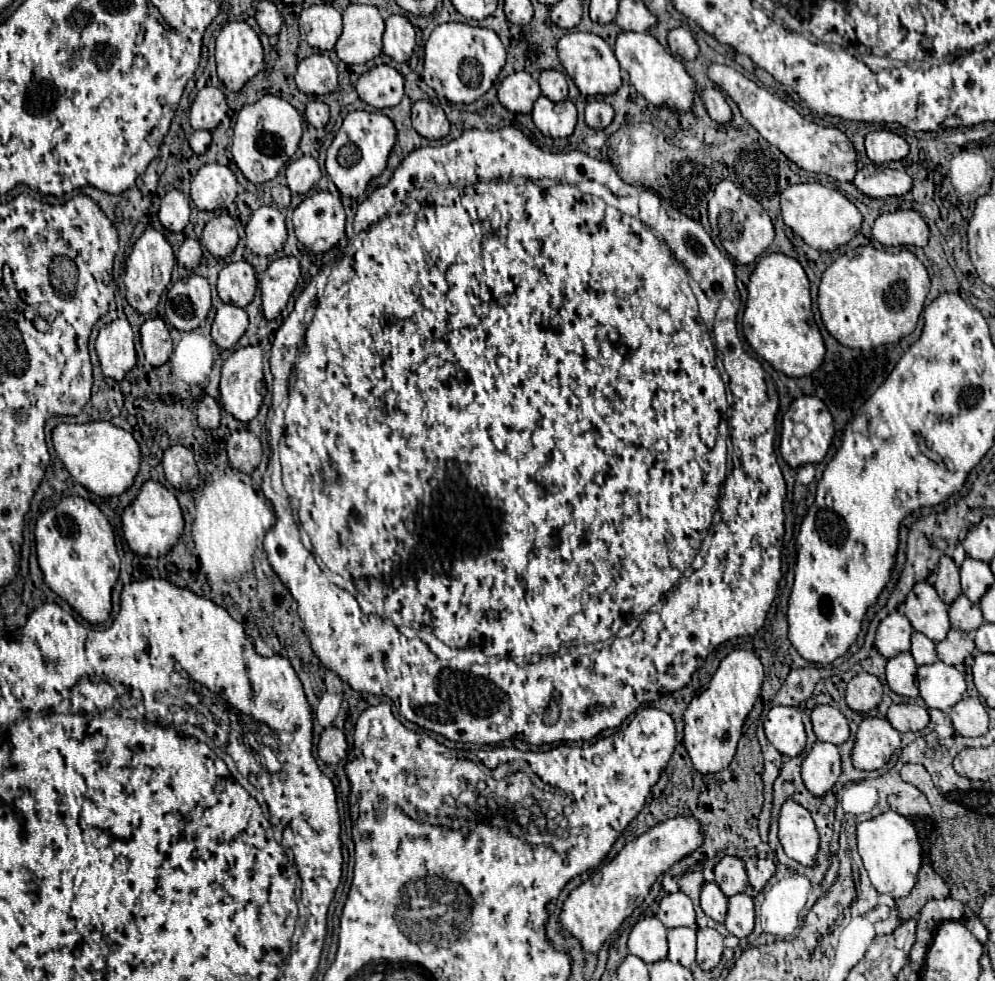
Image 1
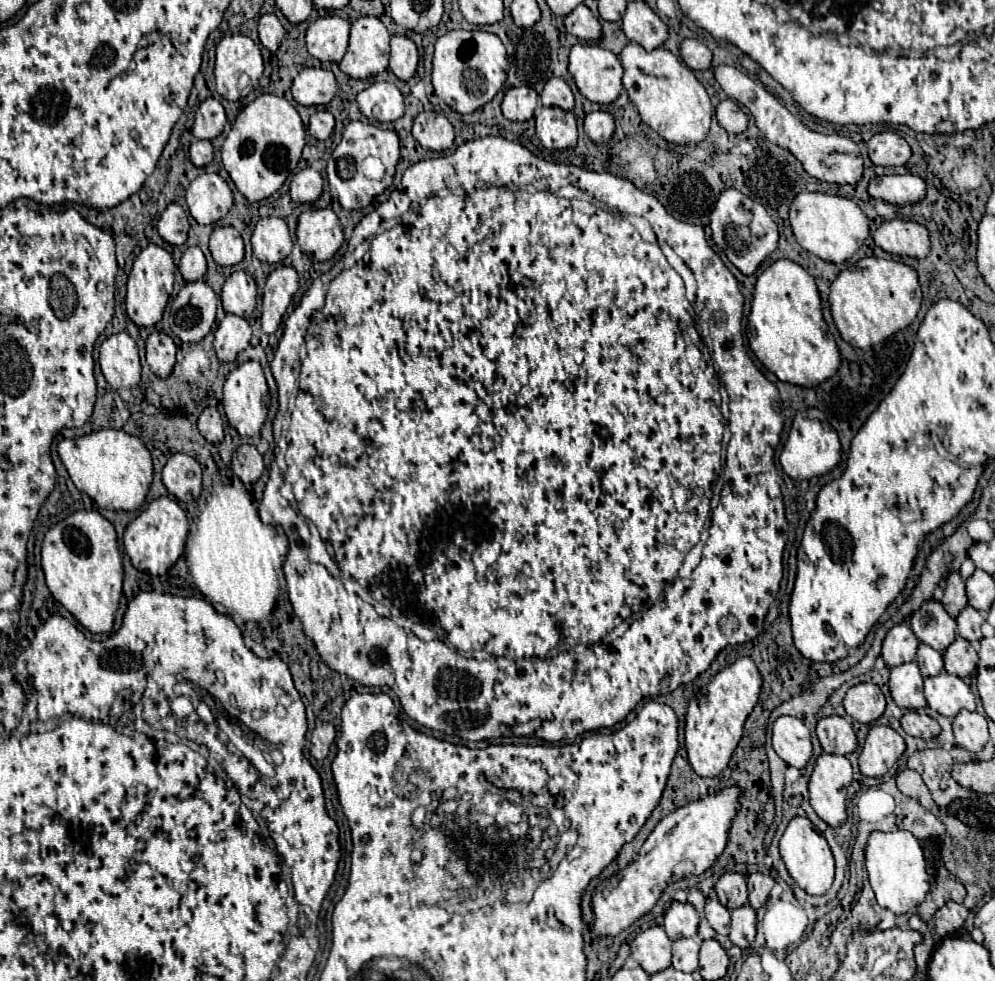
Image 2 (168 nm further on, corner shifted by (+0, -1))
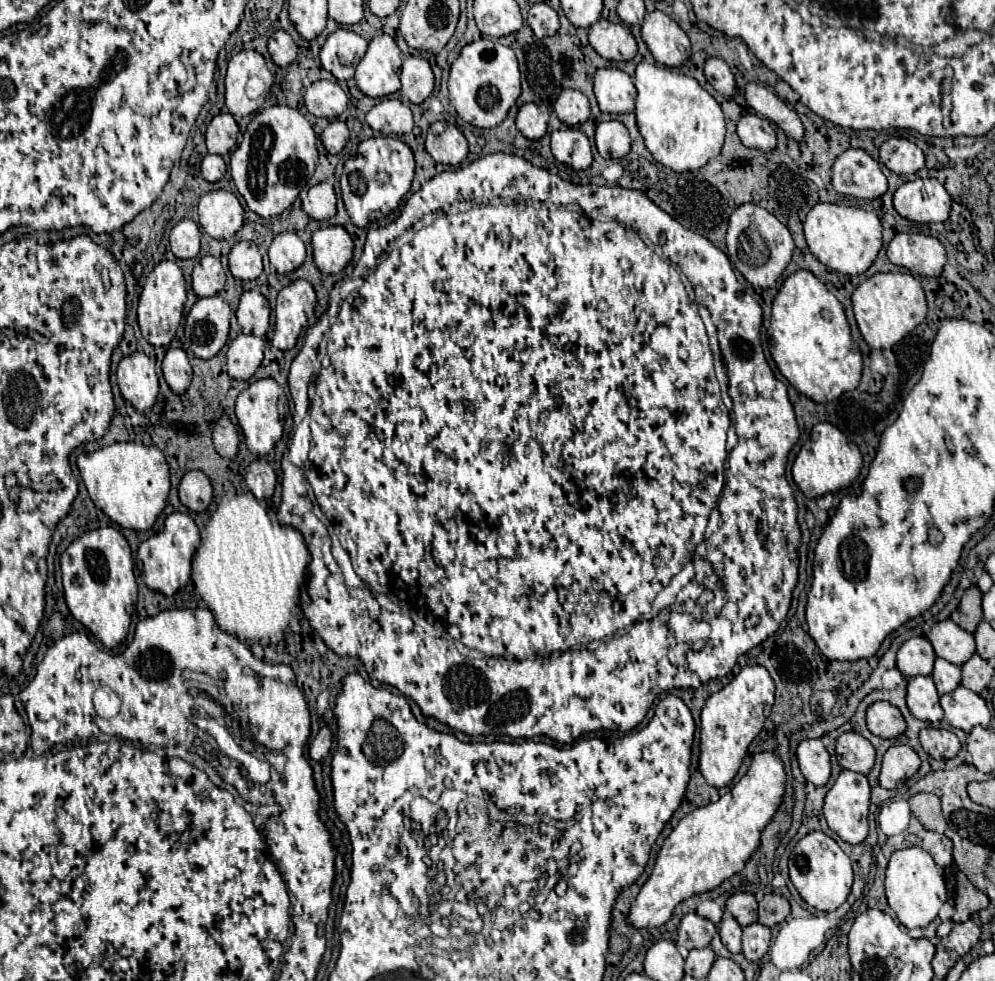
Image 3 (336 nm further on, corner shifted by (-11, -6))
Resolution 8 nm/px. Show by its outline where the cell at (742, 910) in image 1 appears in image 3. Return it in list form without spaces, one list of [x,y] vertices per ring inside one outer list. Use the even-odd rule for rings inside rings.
[[[750,923],[744,927],[742,953],[748,961],[760,961],[770,945],[770,929],[762,923]]]

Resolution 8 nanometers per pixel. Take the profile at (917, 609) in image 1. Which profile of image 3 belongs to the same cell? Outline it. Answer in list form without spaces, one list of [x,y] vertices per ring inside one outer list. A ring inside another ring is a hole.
[[[944,619],[932,625],[928,641],[932,643],[938,657],[954,665],[962,665],[964,661],[968,661],[968,657],[976,653],[974,637],[968,631],[964,631],[960,625],[956,625],[952,619]]]

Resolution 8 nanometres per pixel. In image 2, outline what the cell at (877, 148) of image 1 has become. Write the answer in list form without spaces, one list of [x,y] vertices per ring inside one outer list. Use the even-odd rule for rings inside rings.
[[[879,132],[869,144],[869,158],[877,166],[905,166],[911,158],[909,144],[895,132]]]

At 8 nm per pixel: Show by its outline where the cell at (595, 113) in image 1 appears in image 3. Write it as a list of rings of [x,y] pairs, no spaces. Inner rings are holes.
[[[606,121],[596,127],[596,149],[604,159],[620,159],[630,151],[630,135],[624,123]]]

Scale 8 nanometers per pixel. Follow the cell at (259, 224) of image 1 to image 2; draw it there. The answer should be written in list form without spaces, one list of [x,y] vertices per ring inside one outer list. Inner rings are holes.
[[[261,218],[251,236],[253,254],[267,264],[277,264],[289,256],[293,242],[289,236],[287,222],[283,218]]]

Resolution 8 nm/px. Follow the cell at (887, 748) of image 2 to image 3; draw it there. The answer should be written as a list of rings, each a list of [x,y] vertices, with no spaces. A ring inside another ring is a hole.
[[[892,745],[884,753],[880,769],[880,785],[884,789],[896,789],[908,777],[912,777],[920,767],[920,757],[908,745]]]

